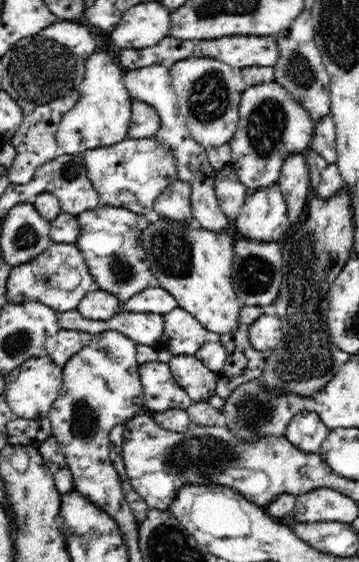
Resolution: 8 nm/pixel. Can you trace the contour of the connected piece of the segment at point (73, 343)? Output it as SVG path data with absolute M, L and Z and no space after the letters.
M59 329L45 341L47 356L62 368L74 354L89 344L91 337L92 334L87 332Z

